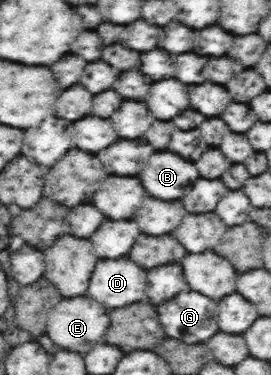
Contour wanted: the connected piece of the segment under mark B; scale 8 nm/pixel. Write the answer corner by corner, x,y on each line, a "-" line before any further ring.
154,153
148,161
148,165
140,173
140,181
144,189
164,201
180,199
184,191
198,179
198,171
194,163
182,159
176,153

